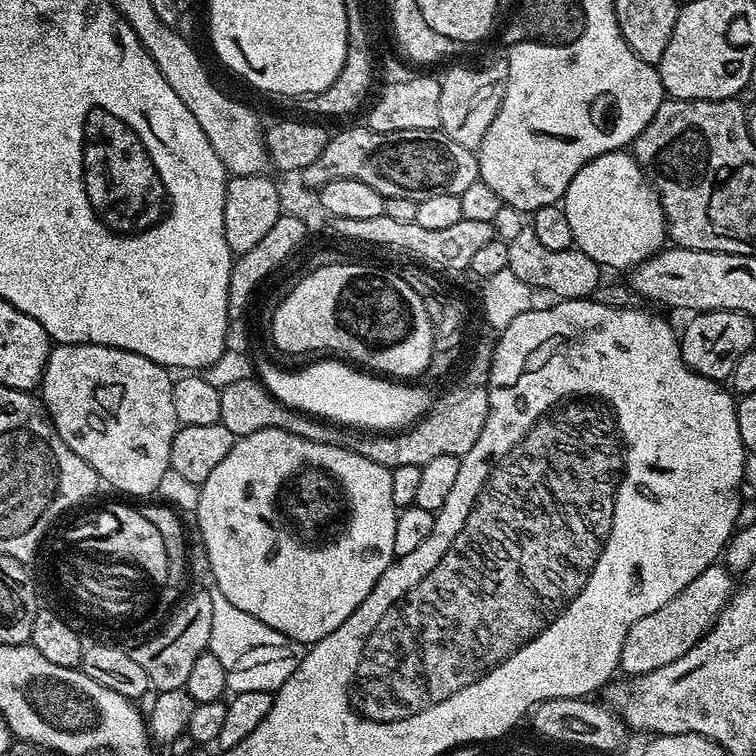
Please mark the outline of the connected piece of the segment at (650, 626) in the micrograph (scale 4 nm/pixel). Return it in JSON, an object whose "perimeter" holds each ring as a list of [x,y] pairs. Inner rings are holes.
{"perimeter":[[[723,563],[712,564],[686,590],[674,594],[662,610],[654,610],[654,614],[646,614],[634,626],[628,628],[626,642],[622,642],[619,671],[625,677],[645,676],[658,666],[670,666],[674,658],[682,658],[686,650],[690,650],[712,628],[712,623],[718,619],[720,612],[728,605],[734,591],[733,573]]]}

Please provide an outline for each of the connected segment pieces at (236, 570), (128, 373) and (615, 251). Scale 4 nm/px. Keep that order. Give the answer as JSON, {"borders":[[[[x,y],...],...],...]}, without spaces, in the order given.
{"borders":[[[[267,428],[254,434],[239,437],[236,444],[218,462],[218,467],[210,473],[204,484],[199,485],[200,497],[196,507],[196,527],[202,534],[202,542],[206,546],[206,554],[210,554],[210,566],[214,587],[238,610],[246,610],[246,614],[254,614],[258,622],[266,622],[270,630],[278,630],[278,634],[286,634],[286,638],[294,638],[299,644],[311,646],[326,634],[338,630],[358,606],[370,594],[376,580],[392,565],[394,559],[394,526],[396,525],[397,509],[390,498],[390,478],[392,473],[386,466],[378,462],[370,462],[370,458],[362,458],[362,454],[352,452],[349,448],[339,448],[333,444],[310,442],[310,438],[298,438],[298,434],[290,434],[284,428]]],[[[56,344],[48,356],[46,370],[38,392],[42,397],[44,410],[48,413],[48,419],[55,426],[56,432],[62,438],[62,442],[66,442],[66,446],[70,446],[70,450],[74,450],[74,454],[78,454],[78,458],[82,458],[82,462],[86,462],[92,467],[103,483],[105,480],[110,487],[117,488],[118,491],[125,492],[128,496],[149,495],[151,497],[155,493],[158,482],[162,479],[162,474],[166,474],[170,470],[168,466],[170,462],[170,446],[174,442],[174,434],[178,425],[174,414],[173,377],[163,363],[160,363],[161,365],[155,364],[150,357],[143,356],[144,354],[140,350],[118,350],[101,344]]],[[[627,151],[607,152],[582,166],[566,190],[562,206],[574,233],[574,245],[604,268],[631,270],[666,244],[664,211],[656,189]]]]}

